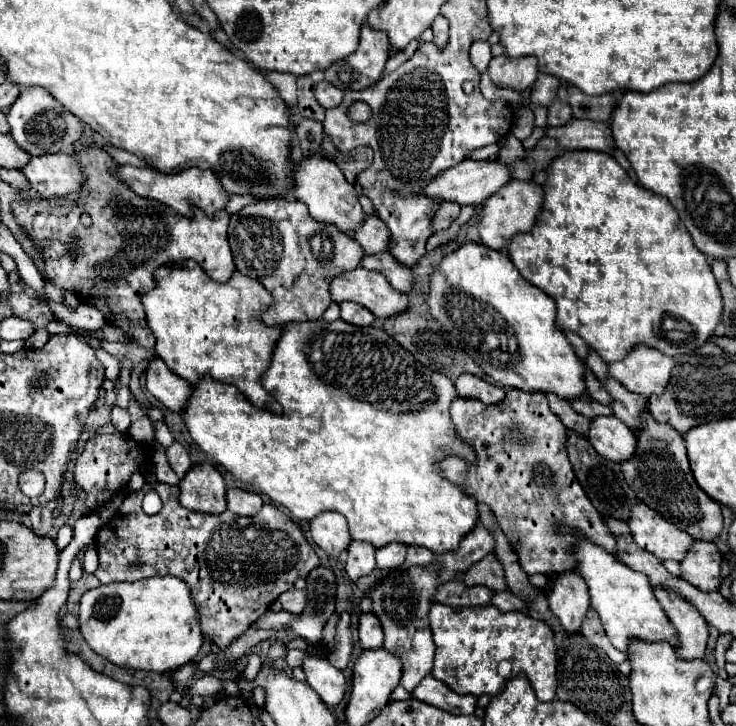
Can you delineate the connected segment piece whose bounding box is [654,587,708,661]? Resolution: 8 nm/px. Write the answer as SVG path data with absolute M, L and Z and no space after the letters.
M656 587L654 595L678 633L678 643L674 645L676 657L684 661L704 659L708 643L708 625L702 615L698 615L698 611L694 611L694 607L690 607L690 603L686 603L684 599L670 595L670 591L658 591Z

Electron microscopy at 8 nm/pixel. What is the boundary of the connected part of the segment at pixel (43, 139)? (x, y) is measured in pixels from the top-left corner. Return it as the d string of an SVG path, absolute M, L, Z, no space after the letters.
M30 87L24 89L14 105L6 113L12 139L30 155L60 153L74 147L82 139L82 121L78 121L70 111L66 111L46 89Z

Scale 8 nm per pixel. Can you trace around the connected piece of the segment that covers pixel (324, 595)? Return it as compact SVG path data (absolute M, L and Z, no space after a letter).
M316 567L308 573L308 585L306 585L306 591L308 591L308 605L302 613L290 613L290 611L266 611L262 615L262 619L254 622L252 626L261 629L277 629L291 632L295 636L302 637L302 639L308 639L310 643L318 643L322 639L322 629L326 625L326 621L330 619L330 615L334 615L336 611L336 575L332 569L326 569L326 567Z

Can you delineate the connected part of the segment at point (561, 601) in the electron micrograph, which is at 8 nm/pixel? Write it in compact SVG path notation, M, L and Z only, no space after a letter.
M574 571L558 575L548 595L548 603L550 603L550 611L560 619L566 631L570 633L580 631L586 613L590 609L586 583L582 583L582 577L574 575Z

